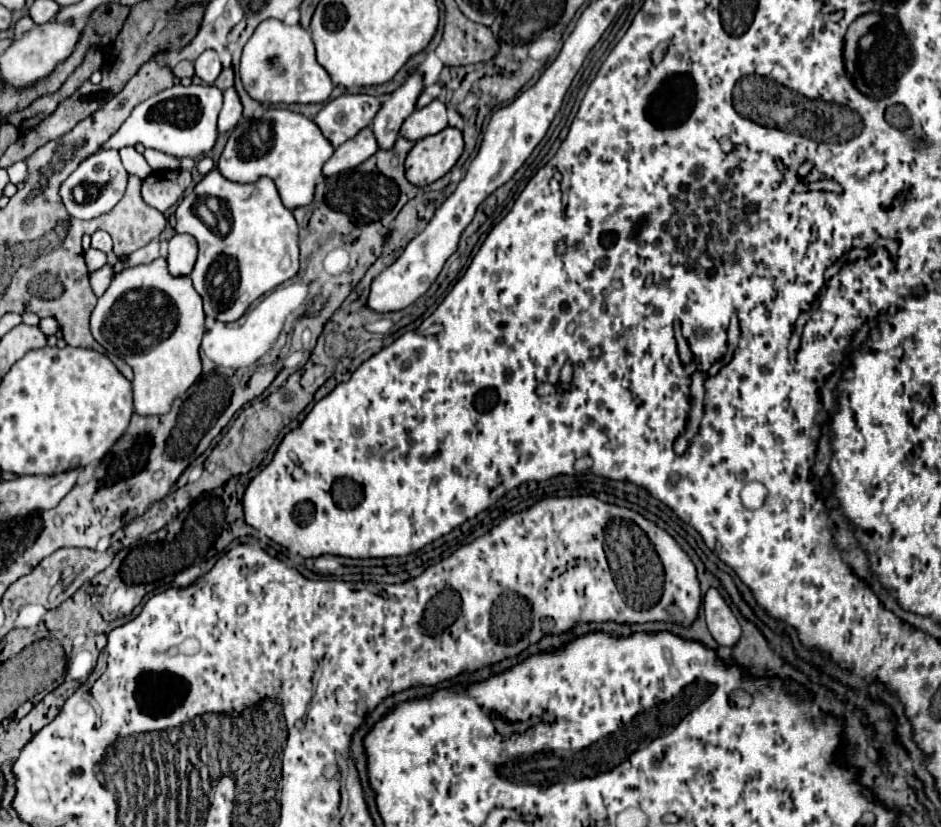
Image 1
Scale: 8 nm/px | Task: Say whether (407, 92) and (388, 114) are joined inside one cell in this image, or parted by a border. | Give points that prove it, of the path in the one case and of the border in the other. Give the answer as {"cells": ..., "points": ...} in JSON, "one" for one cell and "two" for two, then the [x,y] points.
{"cells":"one","points":[[395,102]]}

